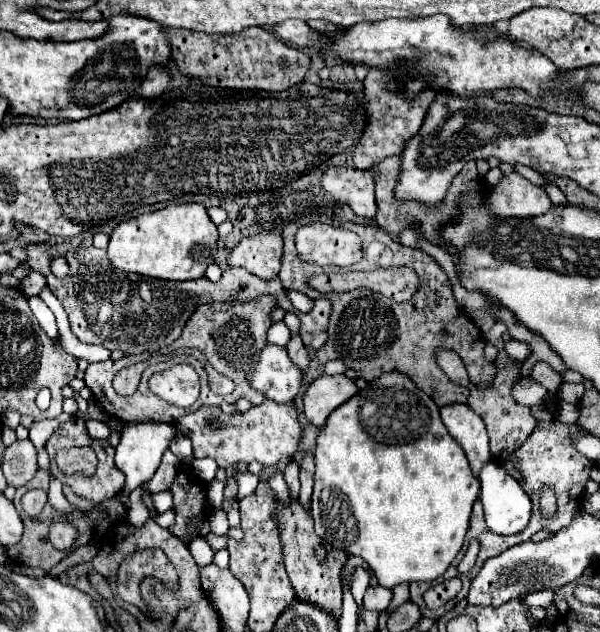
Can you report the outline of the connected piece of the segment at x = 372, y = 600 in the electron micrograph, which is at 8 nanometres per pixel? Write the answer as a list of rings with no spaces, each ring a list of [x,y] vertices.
[[[379,584],[369,586],[365,590],[365,596],[363,596],[363,608],[371,610],[371,612],[381,612],[381,610],[385,610],[389,606],[391,598],[393,598],[391,590],[387,590],[387,588],[379,586]]]

